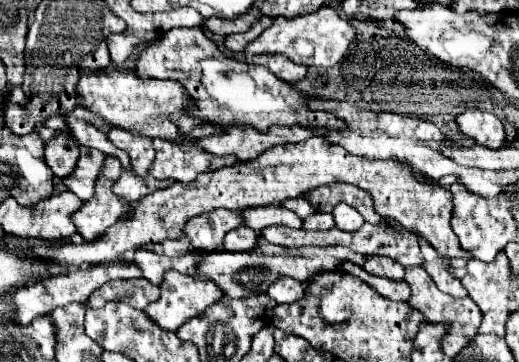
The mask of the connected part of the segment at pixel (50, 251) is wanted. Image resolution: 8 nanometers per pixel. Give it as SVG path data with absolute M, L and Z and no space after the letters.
M309 138L297 146L275 146L263 152L253 162L239 162L231 168L219 168L213 172L199 174L193 182L183 184L175 182L169 188L157 190L145 196L129 216L129 222L113 226L109 234L97 238L91 244L65 244L45 248L45 258L61 262L61 266L87 266L87 264L109 264L117 260L125 250L135 250L143 244L163 242L165 238L179 238L185 222L197 214L205 214L217 208L243 210L247 206L267 206L281 204L287 198L303 196L307 190L333 182L351 182L361 186L373 196L375 210L381 216L391 216L401 222L407 230L425 238L439 256L443 258L471 258L469 250L461 250L453 230L453 194L443 186L431 182L421 172L415 172L411 166L399 162L397 158L375 160L365 156L353 156L337 144L329 144L323 138Z

